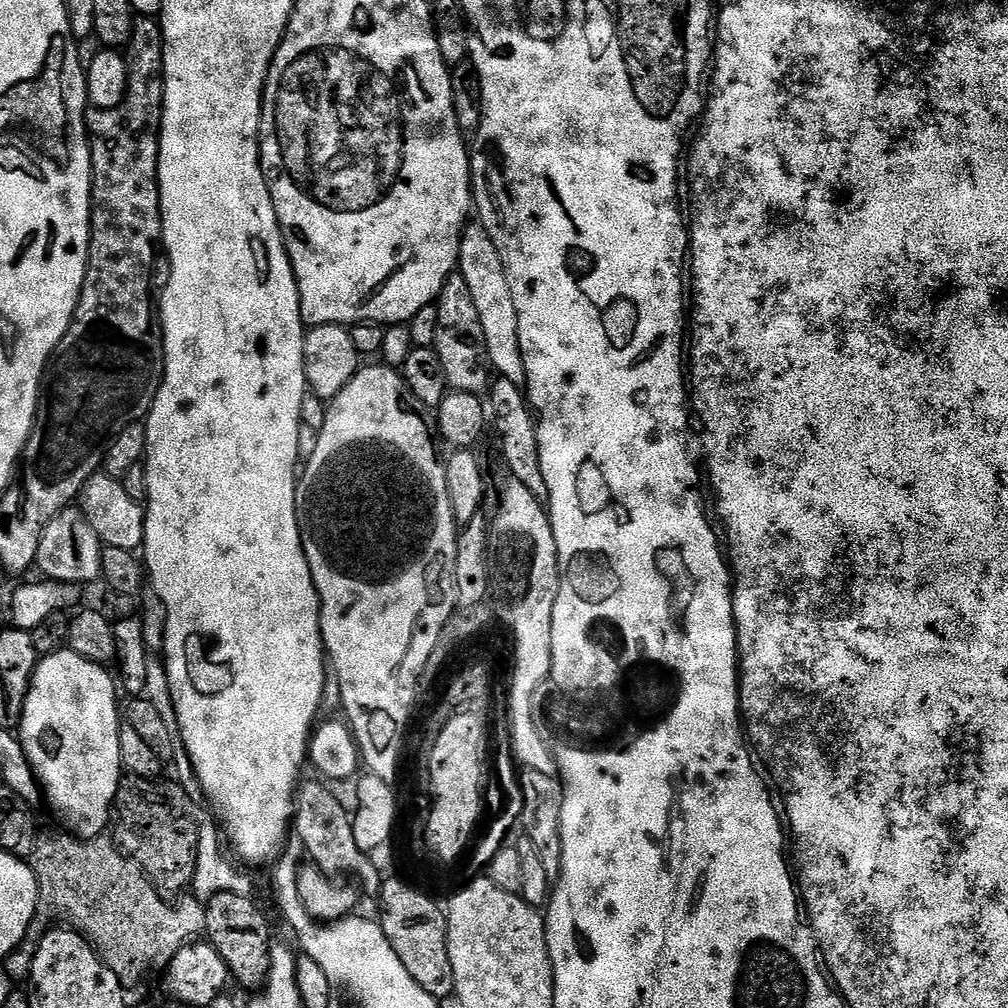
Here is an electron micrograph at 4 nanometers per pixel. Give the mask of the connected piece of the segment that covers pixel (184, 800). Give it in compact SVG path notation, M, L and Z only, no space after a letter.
M130 775L121 779L114 805L114 843L124 856L135 861L148 883L156 887L161 896L176 898L194 878L200 824L192 805L193 797L187 790L179 782L160 783L159 779L147 780Z

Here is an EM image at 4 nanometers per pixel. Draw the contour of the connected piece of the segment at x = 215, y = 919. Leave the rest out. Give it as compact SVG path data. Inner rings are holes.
M237 892L214 894L206 902L206 930L204 936L207 943L222 954L222 962L228 964L231 979L236 980L244 988L256 990L264 983L270 966L270 939L268 940L268 920L264 912L252 901L251 895L243 896Z

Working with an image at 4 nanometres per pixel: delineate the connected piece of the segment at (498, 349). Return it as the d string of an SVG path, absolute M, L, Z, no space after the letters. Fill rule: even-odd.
M469 223L460 233L458 274L466 282L474 310L478 312L478 322L482 324L484 335L484 355L491 371L499 379L523 385L526 381L526 368L518 342L518 316L514 310L514 298L510 294L502 258L498 258L494 242L490 242L486 230L479 223Z

